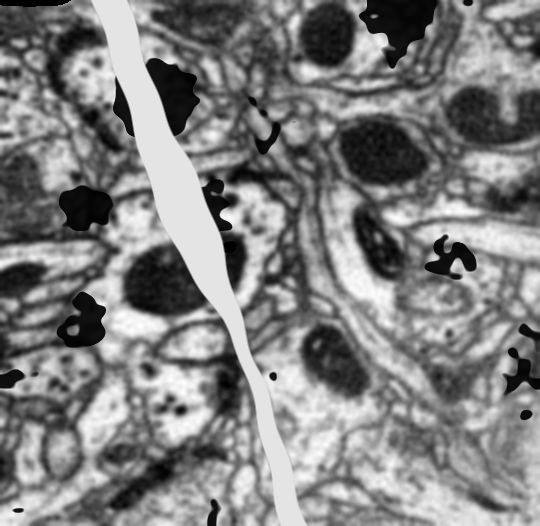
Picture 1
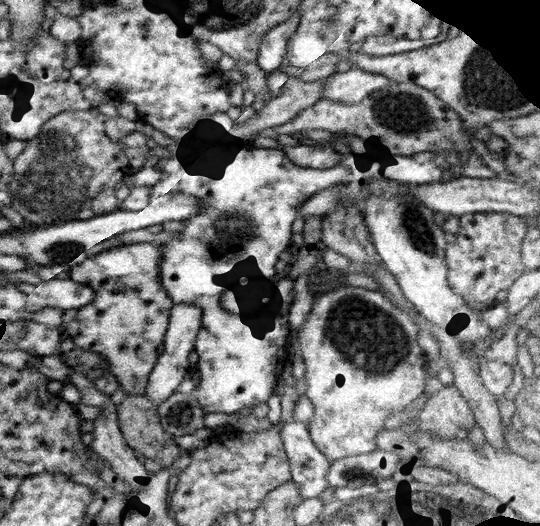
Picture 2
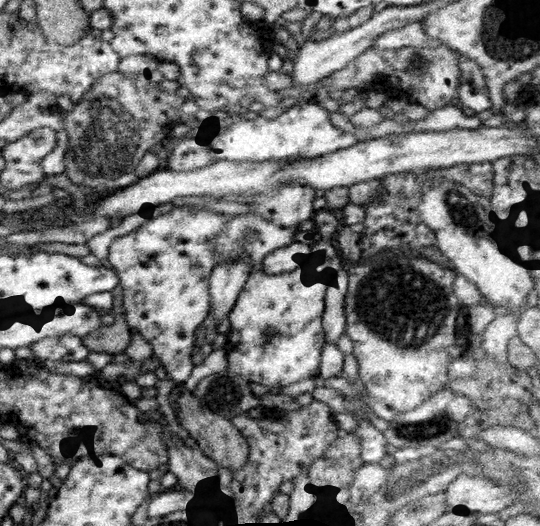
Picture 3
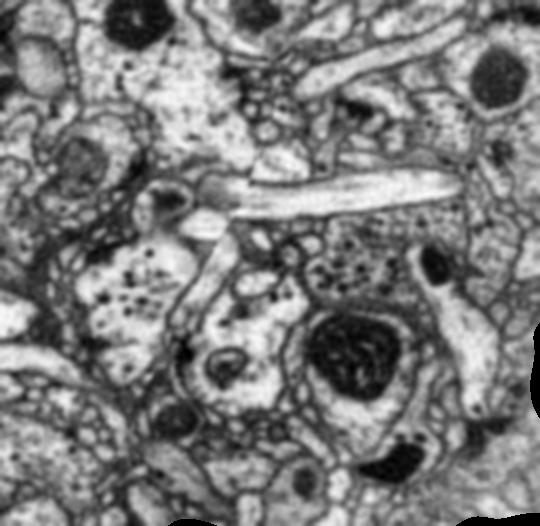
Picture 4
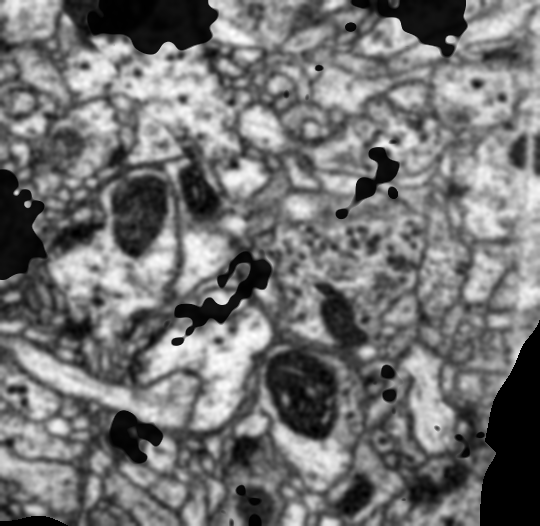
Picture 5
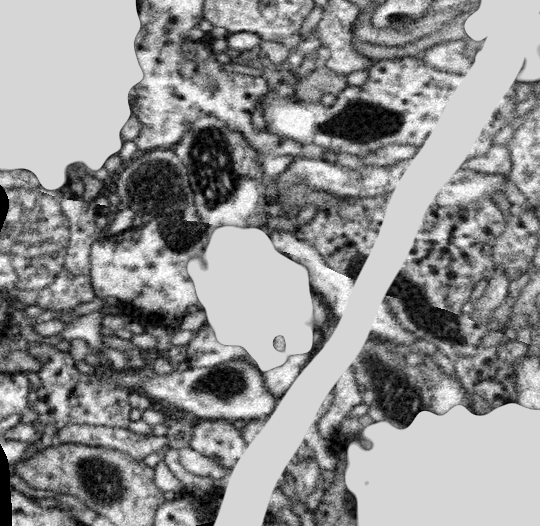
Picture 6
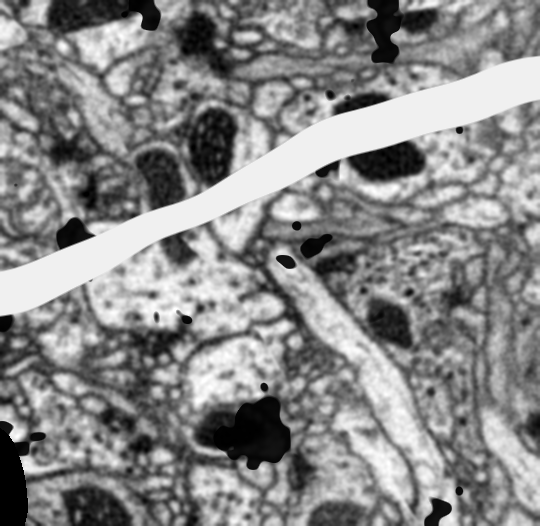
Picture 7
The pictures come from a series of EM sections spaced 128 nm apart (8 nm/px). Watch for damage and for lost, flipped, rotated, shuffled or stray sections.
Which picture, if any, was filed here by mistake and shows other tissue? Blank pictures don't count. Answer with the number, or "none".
none

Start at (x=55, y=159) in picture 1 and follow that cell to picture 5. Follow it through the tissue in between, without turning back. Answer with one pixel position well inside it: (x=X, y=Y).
(x=88, y=139)

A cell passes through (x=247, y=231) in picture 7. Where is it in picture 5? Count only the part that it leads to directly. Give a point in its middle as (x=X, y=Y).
(x=202, y=194)

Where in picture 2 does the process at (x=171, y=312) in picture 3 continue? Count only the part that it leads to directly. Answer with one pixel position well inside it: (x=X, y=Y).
(x=126, y=322)

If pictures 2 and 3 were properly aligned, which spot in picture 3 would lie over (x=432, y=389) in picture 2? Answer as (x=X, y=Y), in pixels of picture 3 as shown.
(x=472, y=343)

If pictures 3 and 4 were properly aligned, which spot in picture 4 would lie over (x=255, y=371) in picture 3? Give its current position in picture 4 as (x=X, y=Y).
(x=209, y=397)

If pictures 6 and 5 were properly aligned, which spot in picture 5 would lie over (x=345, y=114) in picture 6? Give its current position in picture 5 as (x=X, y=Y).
(x=326, y=140)

